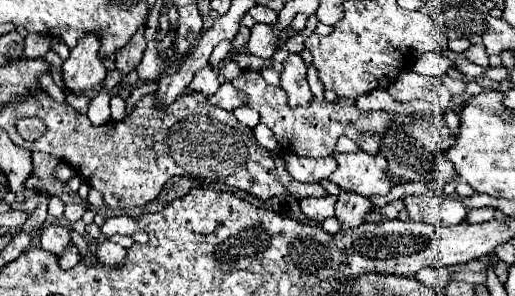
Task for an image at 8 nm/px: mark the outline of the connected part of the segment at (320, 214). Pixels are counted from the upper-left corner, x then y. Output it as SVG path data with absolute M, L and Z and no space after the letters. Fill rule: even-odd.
M326 195L326 197L308 197L300 201L300 209L302 213L316 223L322 223L328 217L334 217L334 203L336 197L334 195Z

